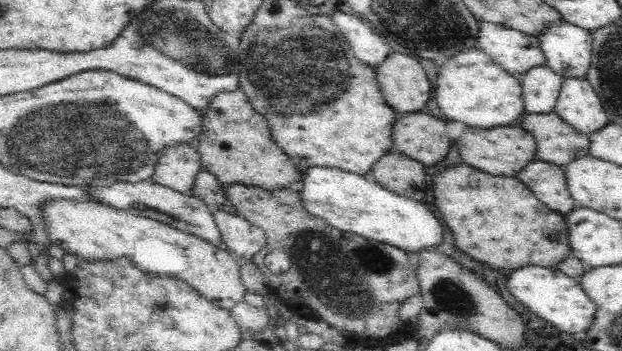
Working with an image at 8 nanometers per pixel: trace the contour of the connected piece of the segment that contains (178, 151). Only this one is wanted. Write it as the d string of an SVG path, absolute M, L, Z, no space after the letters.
M177 142L159 150L151 179L157 184L188 194L192 191L197 172L201 170L196 145Z

